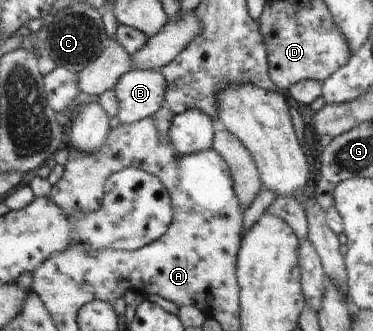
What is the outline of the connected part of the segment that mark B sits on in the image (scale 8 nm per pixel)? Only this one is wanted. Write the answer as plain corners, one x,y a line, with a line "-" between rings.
132,68
124,73
115,86
118,99
117,119
120,125
131,125
150,117
165,106
165,79
157,70
136,70

